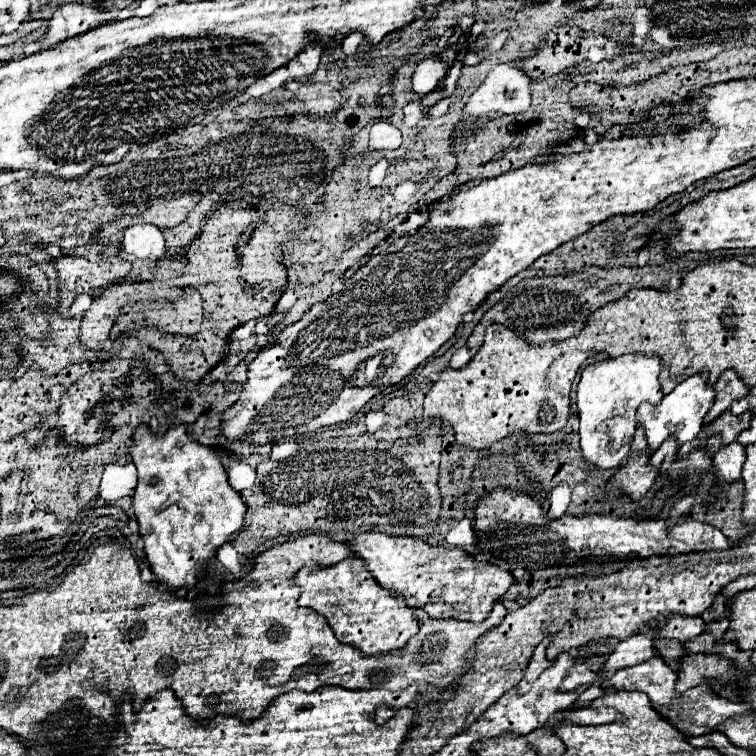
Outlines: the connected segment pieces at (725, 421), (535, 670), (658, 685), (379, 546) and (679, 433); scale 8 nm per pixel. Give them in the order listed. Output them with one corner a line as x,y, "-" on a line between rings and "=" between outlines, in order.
725,412
723,416
719,416
719,420
713,420
713,422
705,428
707,434
701,434
695,442
699,444
699,440
703,442
705,438
709,438
709,436
713,436
713,434
721,434
721,436
723,436
723,444
729,444
729,442
733,442
743,430
749,428
749,420
751,420
751,414
749,414
749,412
743,412
741,416
733,416
731,412
=
547,636
547,640
543,640
537,648
535,648
535,652
533,652
533,658
531,658
531,662
529,662
529,666
527,666
527,672
525,672
525,678
523,678
523,682
529,682
529,680
535,680
543,670
547,670
549,666
551,666
551,660
547,660
545,658
545,648
549,646
549,642
551,642
551,636
=
653,656
651,660
645,660
641,664
635,664
631,668
625,668
623,678
617,678
619,682
615,686
621,686
621,690
637,690
637,692
645,692
651,700
651,706
671,724
675,724
675,728
679,728
683,734
687,736
701,736
707,732
713,732
723,720
727,720
729,716
735,714
743,714
745,710
749,710
749,704
745,702
731,702
727,698
719,698
713,696
709,692
703,690
703,686
691,688
683,694
673,690
673,680
677,678
675,670
671,670
659,656
=
363,532
347,540
353,556
367,562
373,578
387,590
399,592
407,606
423,608
431,618
457,618
483,622
493,604
505,596
515,582
507,568
491,562
473,562
471,556
457,548
429,546
409,536
391,536
379,532
=
699,372
699,374
683,380
679,386
675,386
673,392
663,396
663,400
659,404
645,402
643,406
639,406
637,422
639,422
639,426
645,428
651,452
655,452
663,444
663,440
667,440
669,436
675,436
679,444
691,442
691,440
695,440
695,436
699,436
701,426
703,426
703,416
709,412
709,408
715,400
715,388
707,382
707,378
709,378
707,372

